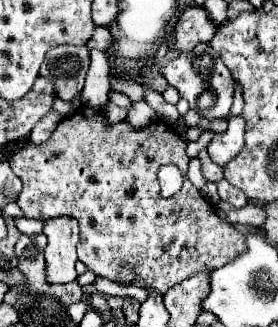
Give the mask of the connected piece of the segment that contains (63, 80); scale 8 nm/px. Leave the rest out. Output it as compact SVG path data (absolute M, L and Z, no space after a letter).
M56 46L48 50L40 76L50 78L56 86L58 98L72 100L82 92L84 78L90 66L90 52L86 46Z

